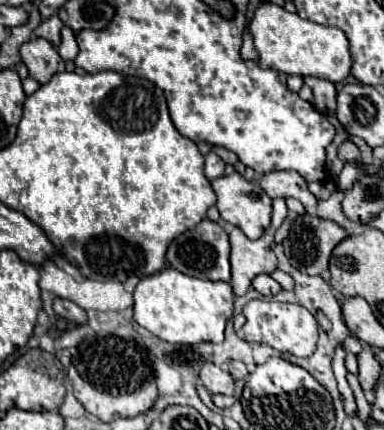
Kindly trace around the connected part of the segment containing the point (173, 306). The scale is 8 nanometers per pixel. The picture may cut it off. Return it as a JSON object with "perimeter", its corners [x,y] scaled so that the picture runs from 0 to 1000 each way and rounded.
{"perimeter":[[[424,623],[362,651],[346,679],[346,744],[393,777],[451,800],[581,795],[581,767],[607,735],[607,674],[591,656],[549,656],[482,642],[466,628]]]}

